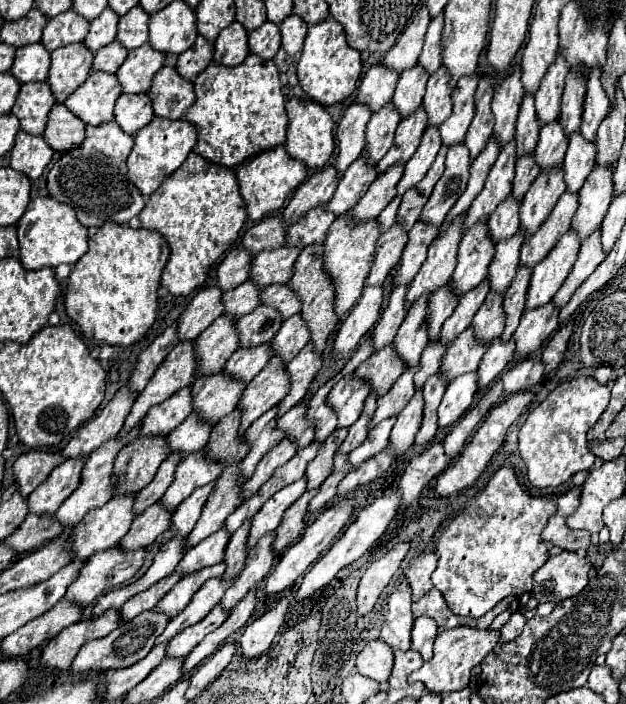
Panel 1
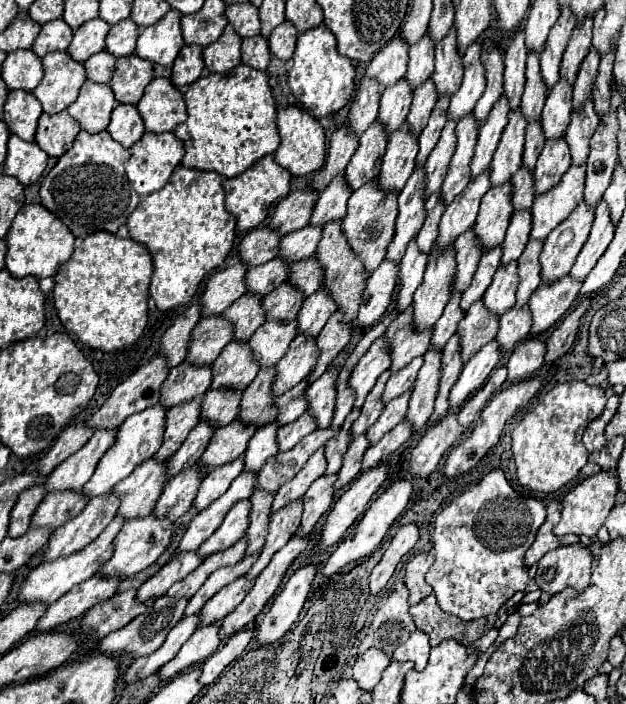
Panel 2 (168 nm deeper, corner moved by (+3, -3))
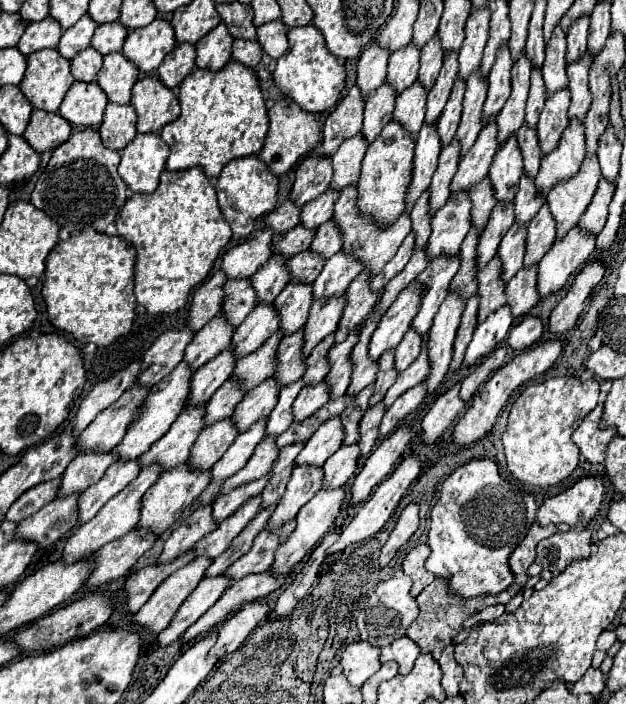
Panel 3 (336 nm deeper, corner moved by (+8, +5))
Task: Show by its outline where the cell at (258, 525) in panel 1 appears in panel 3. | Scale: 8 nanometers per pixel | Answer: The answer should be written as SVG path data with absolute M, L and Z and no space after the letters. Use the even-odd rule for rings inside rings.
M340 416L326 420L306 442L304 450L298 454L296 464L322 466L342 446L342 436L344 436L344 428Z

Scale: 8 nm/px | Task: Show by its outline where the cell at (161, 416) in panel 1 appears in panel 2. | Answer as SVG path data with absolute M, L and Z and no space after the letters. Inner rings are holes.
M181 362L179 366L171 368L167 380L161 384L161 400L167 410L183 404L187 400L199 398L209 390L211 384L211 366L191 366Z

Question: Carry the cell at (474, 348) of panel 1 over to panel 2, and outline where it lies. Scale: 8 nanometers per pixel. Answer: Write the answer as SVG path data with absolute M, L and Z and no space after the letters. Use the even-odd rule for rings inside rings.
M475 302L465 318L459 322L457 336L459 336L459 346L461 346L461 360L463 364L483 348L483 344L491 342L499 330L499 318L485 310L483 302Z

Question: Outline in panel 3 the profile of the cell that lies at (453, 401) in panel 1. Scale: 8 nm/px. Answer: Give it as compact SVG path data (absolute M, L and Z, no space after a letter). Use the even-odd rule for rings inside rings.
M504 304L502 308L492 312L482 324L478 324L478 328L468 344L464 364L472 366L482 356L490 354L504 340L504 336L510 332L512 320L514 320L514 316L510 316L510 308L506 308L506 304Z

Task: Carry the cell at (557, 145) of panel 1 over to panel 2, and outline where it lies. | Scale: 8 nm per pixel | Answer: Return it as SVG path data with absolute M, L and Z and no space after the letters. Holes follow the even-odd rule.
M561 78L551 94L547 96L543 114L541 114L541 128L545 140L557 140L559 136L565 136L567 124L571 122L571 86L565 78Z

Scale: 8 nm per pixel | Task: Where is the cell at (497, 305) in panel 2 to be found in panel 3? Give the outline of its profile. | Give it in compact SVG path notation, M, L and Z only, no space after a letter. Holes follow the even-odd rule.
M514 224L500 242L498 256L502 258L502 276L510 280L524 266L526 250L526 228L522 224Z

